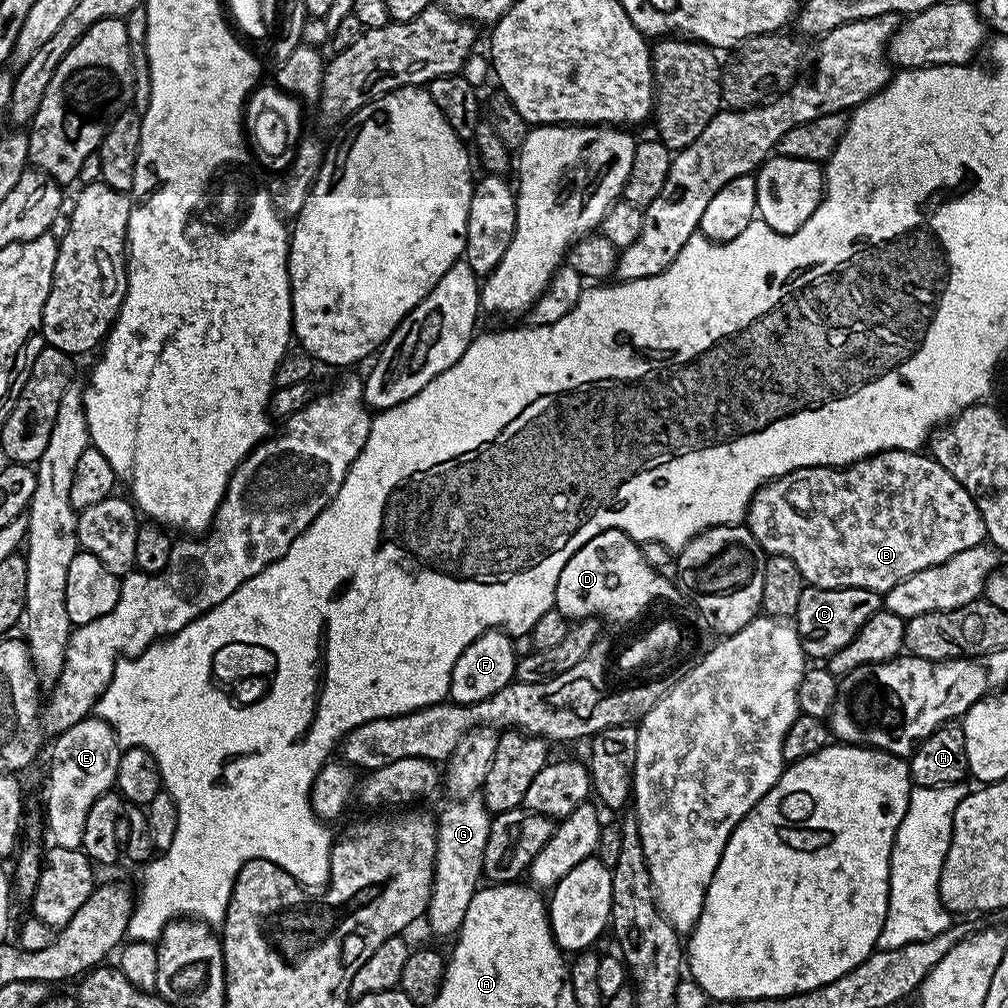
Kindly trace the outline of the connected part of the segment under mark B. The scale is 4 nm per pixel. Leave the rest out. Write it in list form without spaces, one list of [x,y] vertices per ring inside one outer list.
[[[891,448],[889,452],[867,456],[865,460],[847,464],[844,468],[799,468],[790,474],[768,481],[763,488],[756,491],[754,498],[748,504],[746,527],[750,530],[750,534],[754,534],[754,538],[758,538],[765,553],[790,558],[790,562],[794,562],[794,566],[802,570],[805,585],[813,588],[865,588],[881,594],[888,592],[898,582],[902,582],[902,578],[910,578],[910,574],[918,574],[918,570],[938,566],[954,558],[954,554],[962,550],[970,550],[985,543],[986,540],[982,514],[978,510],[976,500],[962,486],[962,482],[954,479],[938,461],[932,459],[931,455],[921,454],[919,451],[903,452],[900,448]]]

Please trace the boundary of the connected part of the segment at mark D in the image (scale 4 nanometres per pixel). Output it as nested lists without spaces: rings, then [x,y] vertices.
[[[617,528],[606,530],[590,538],[590,542],[586,542],[586,546],[575,552],[566,566],[562,566],[554,606],[572,622],[603,618],[616,624],[628,624],[638,619],[647,610],[648,604],[655,600],[681,599],[681,589],[664,576],[667,575],[663,571],[648,565],[637,541]]]

